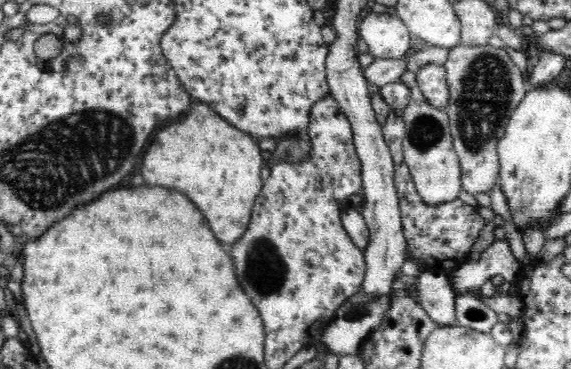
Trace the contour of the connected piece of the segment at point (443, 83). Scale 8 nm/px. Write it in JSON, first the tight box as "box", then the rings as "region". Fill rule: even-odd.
{"box":[416,64,449,110],"region":[[[423,64],[416,72],[416,82],[425,100],[433,108],[444,110],[449,102],[449,85],[446,80],[446,68],[441,65]]]}

